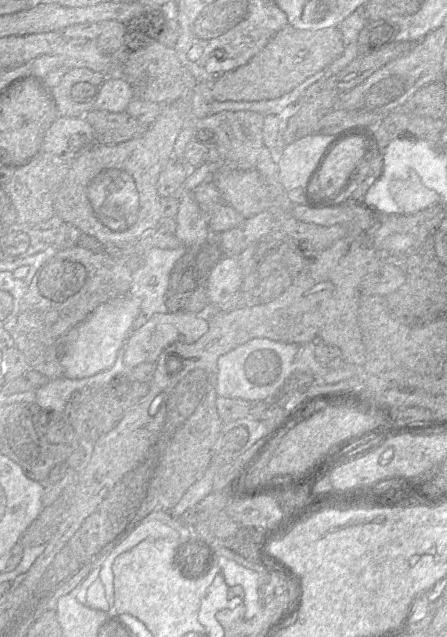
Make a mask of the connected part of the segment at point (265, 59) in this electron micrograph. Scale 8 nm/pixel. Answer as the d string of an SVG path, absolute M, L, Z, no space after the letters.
M287 25L277 32L249 62L223 74L212 85L215 101L262 101L279 98L310 76L324 70L344 51L338 27L300 30Z

